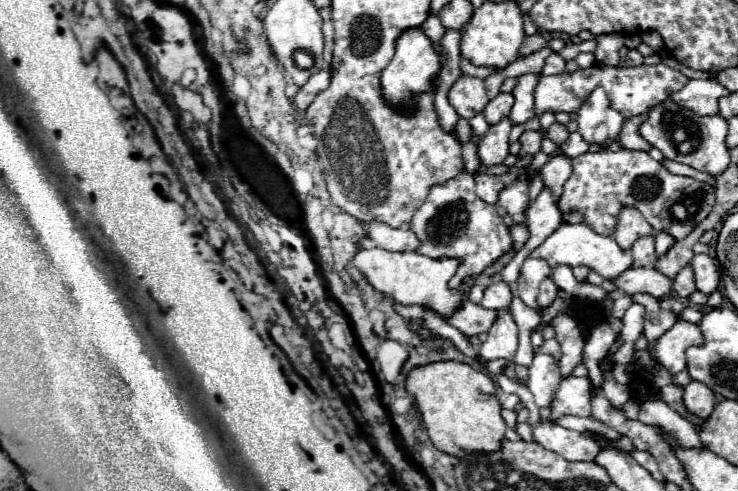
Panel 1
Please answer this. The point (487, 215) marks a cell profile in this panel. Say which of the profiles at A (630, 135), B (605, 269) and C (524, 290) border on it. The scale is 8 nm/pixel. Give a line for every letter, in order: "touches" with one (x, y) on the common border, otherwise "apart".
A: apart
B: apart
C: apart

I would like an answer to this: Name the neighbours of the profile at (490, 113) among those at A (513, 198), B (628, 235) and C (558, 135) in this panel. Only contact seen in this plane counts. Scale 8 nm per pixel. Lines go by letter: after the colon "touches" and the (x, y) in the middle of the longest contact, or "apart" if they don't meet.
A: apart
B: apart
C: apart

